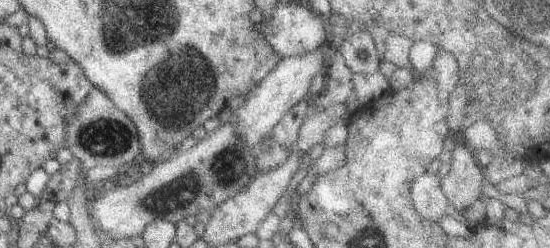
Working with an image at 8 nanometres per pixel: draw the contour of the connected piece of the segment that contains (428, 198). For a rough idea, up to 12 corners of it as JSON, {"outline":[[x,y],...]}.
{"outline":[[430,172],[411,184],[415,212],[437,223],[448,202],[440,178]]}

